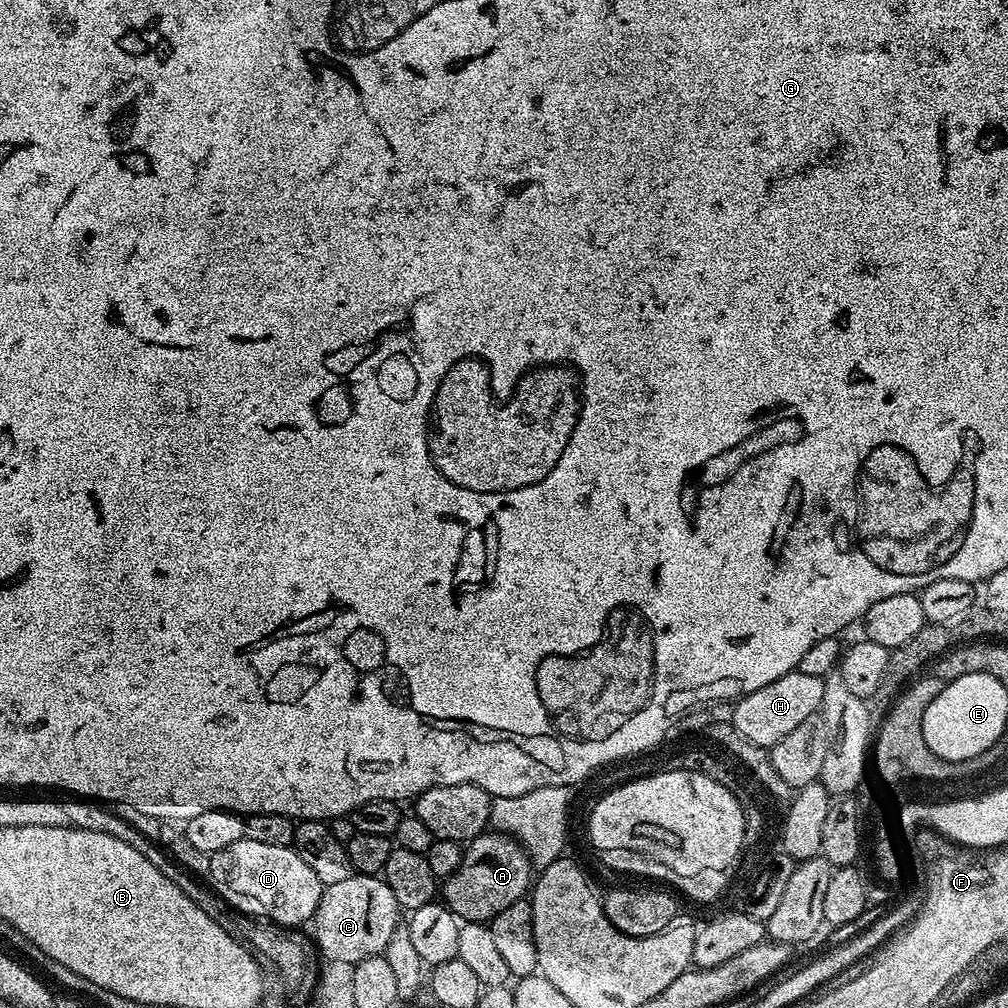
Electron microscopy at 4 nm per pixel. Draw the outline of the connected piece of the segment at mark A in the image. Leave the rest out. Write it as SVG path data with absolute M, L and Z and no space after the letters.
M485 830L467 841L460 865L442 884L442 902L464 922L490 922L506 906L525 899L534 880L534 865L527 852L507 834Z

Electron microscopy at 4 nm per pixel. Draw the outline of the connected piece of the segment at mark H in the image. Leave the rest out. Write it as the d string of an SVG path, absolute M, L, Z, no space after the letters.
M798 670L782 674L782 678L774 678L774 682L762 686L762 690L754 690L735 701L733 708L736 709L730 715L730 722L745 738L750 738L750 742L770 750L805 718L820 712L825 683L823 676L814 678L811 674L802 674Z

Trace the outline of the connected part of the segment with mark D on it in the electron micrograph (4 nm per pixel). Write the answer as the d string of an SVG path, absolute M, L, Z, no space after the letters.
M246 839L211 853L208 857L208 876L221 893L233 892L236 896L245 896L262 915L273 920L273 925L307 925L325 890L325 885L318 882L314 870L310 870L310 866L306 866L306 862L298 858L295 848L270 846Z

